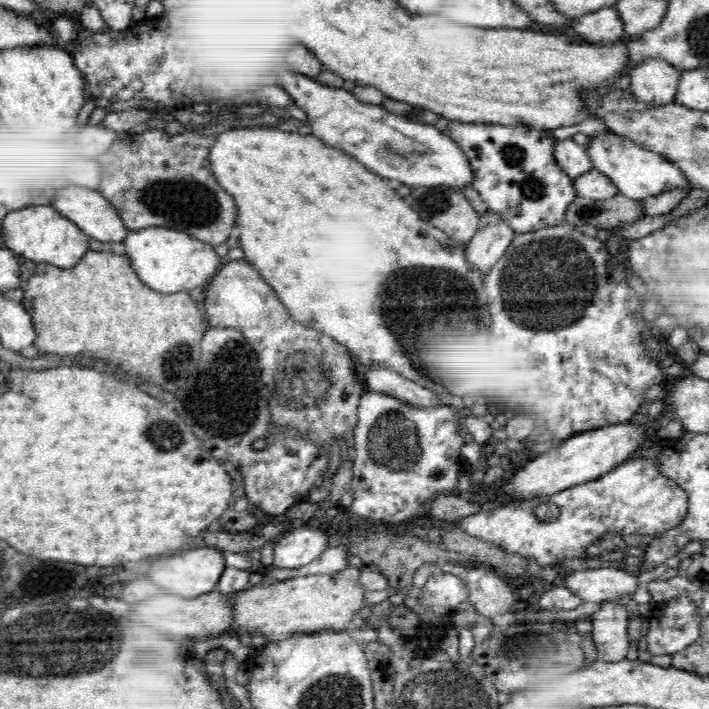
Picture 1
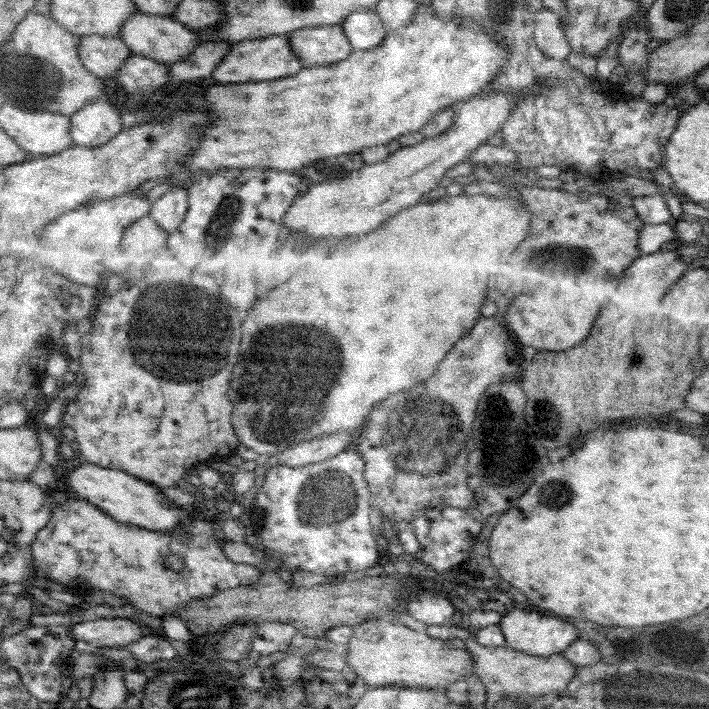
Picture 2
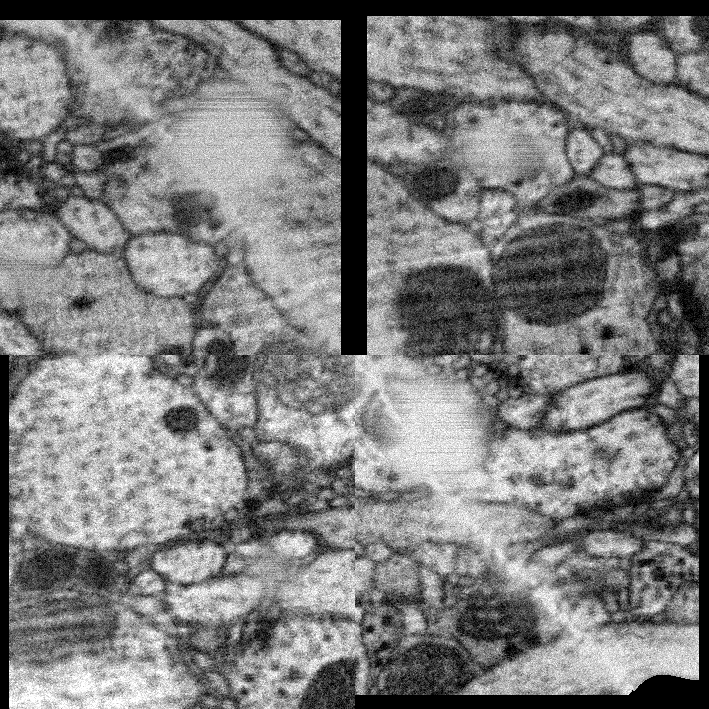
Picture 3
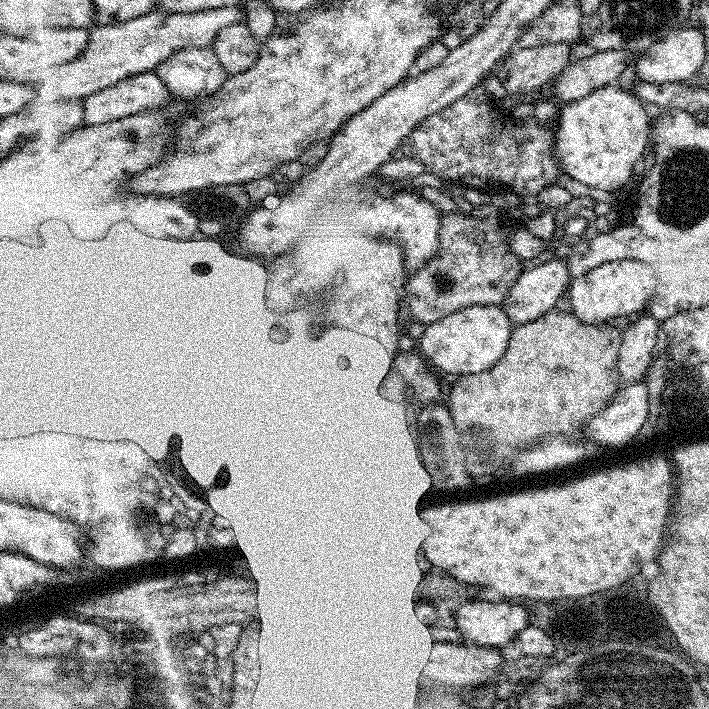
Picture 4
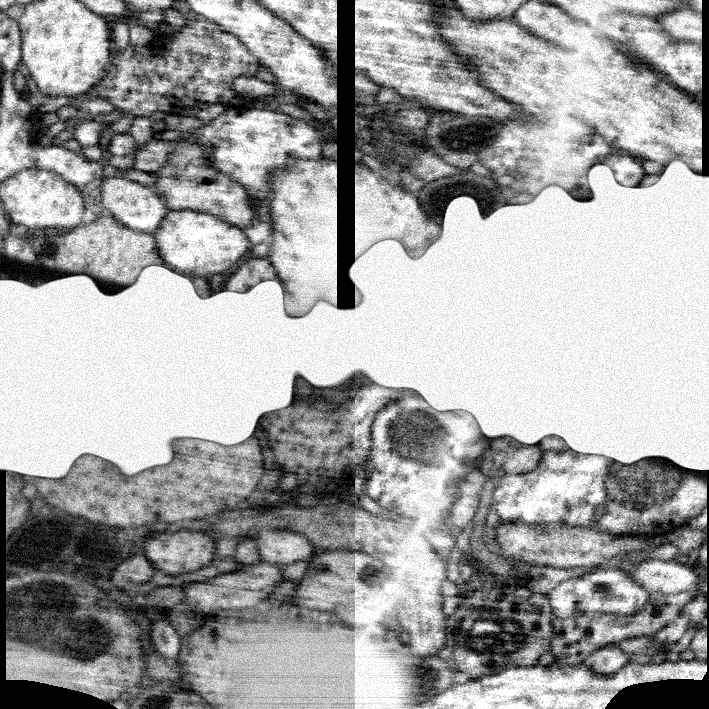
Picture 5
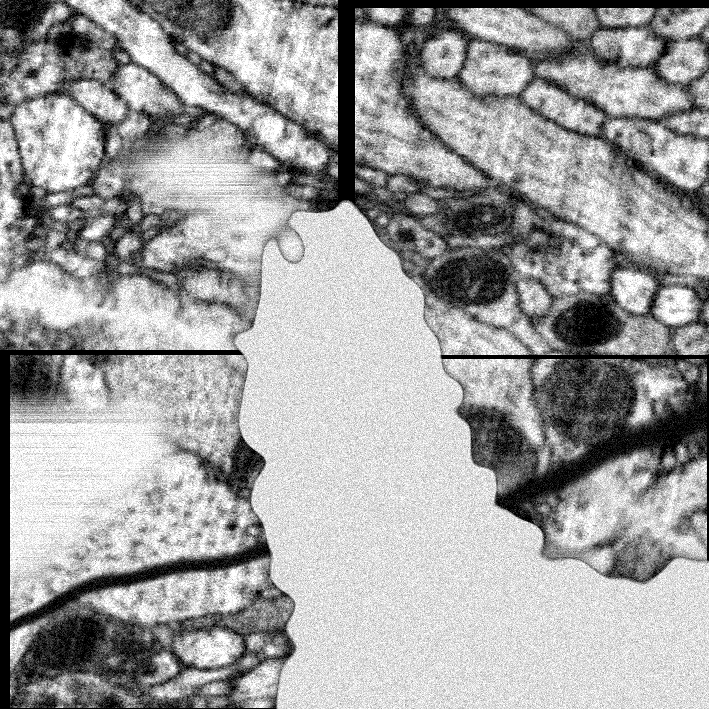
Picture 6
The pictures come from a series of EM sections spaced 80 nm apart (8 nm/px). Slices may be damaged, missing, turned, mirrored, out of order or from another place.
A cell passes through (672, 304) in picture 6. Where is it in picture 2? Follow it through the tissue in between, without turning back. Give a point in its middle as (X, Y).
(140, 233)

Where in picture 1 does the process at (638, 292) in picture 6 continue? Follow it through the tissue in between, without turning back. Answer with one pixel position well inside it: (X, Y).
(575, 159)

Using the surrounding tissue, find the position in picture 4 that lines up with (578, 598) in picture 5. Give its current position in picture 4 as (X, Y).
(83, 644)

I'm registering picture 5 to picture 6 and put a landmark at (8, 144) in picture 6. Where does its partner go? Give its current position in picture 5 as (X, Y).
(16, 39)

